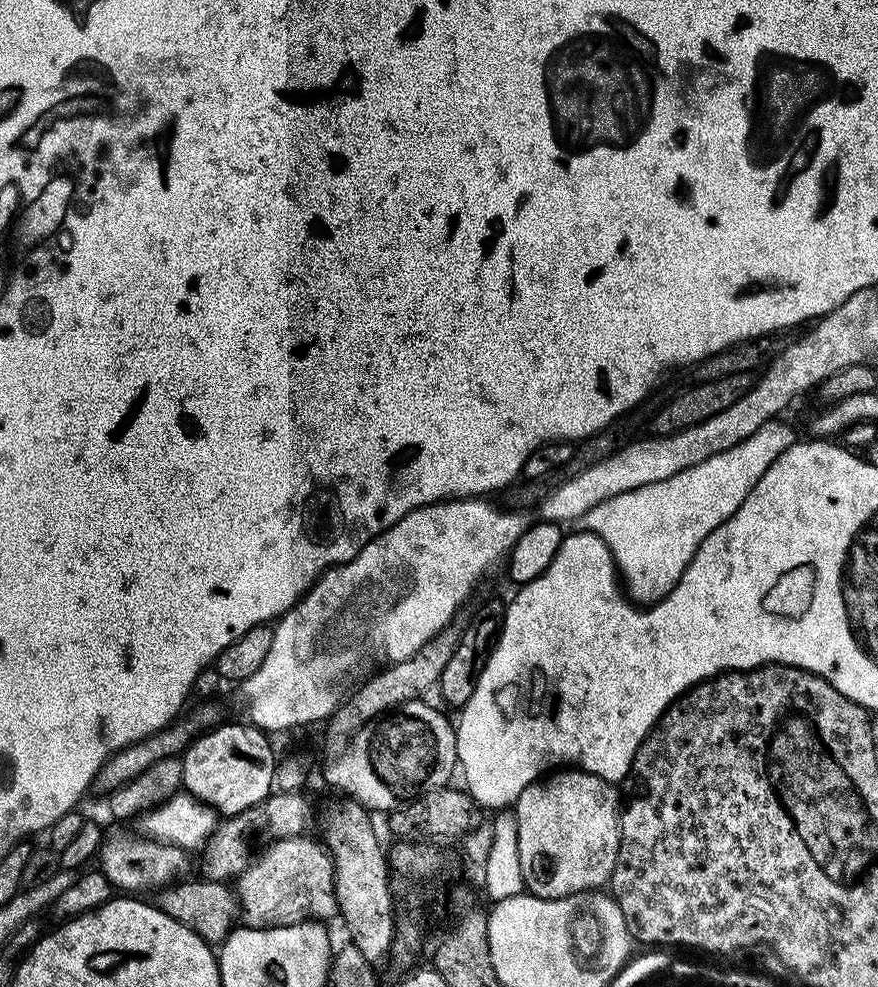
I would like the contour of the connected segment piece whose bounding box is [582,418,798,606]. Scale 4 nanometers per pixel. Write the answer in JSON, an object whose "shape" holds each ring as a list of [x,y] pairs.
{"shape":[[[777,418],[758,426],[758,430],[754,430],[750,438],[738,442],[738,446],[730,446],[730,450],[722,450],[722,454],[714,454],[706,458],[706,462],[698,462],[698,466],[690,466],[690,470],[674,474],[674,478],[650,482],[650,486],[606,498],[583,516],[583,527],[606,542],[626,585],[627,595],[633,601],[648,606],[657,600],[663,600],[668,591],[680,581],[680,575],[688,569],[693,554],[700,549],[700,543],[736,513],[738,506],[746,502],[750,490],[758,486],[758,478],[762,478],[762,474],[766,474],[766,470],[774,466],[776,459],[790,450],[792,444],[797,443],[798,435],[796,436],[795,430],[782,421],[783,419]]]}

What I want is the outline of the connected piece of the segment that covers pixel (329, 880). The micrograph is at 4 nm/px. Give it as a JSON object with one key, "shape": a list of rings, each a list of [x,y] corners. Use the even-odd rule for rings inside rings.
{"shape":[[[305,834],[302,836],[291,836],[290,838],[286,838],[285,840],[272,841],[271,844],[267,845],[267,847],[265,847],[263,849],[263,851],[261,851],[264,853],[262,853],[261,856],[257,858],[257,860],[255,857],[255,859],[253,859],[251,861],[251,863],[249,863],[247,865],[247,867],[245,867],[244,871],[239,873],[237,880],[240,880],[240,881],[238,881],[237,884],[234,884],[234,891],[235,891],[236,896],[239,899],[239,911],[241,913],[243,913],[244,916],[245,916],[245,914],[248,915],[248,920],[246,920],[247,927],[250,927],[250,928],[277,928],[278,926],[294,926],[295,924],[304,923],[305,920],[315,920],[317,922],[328,922],[328,919],[330,919],[331,916],[335,917],[337,915],[338,909],[336,906],[336,871],[334,870],[334,866],[332,865],[332,854],[331,854],[331,852],[328,851],[327,847],[325,847],[325,845],[323,843],[321,843],[321,841],[319,839],[316,839],[317,841],[311,840],[310,837],[311,837],[311,835]]]}

